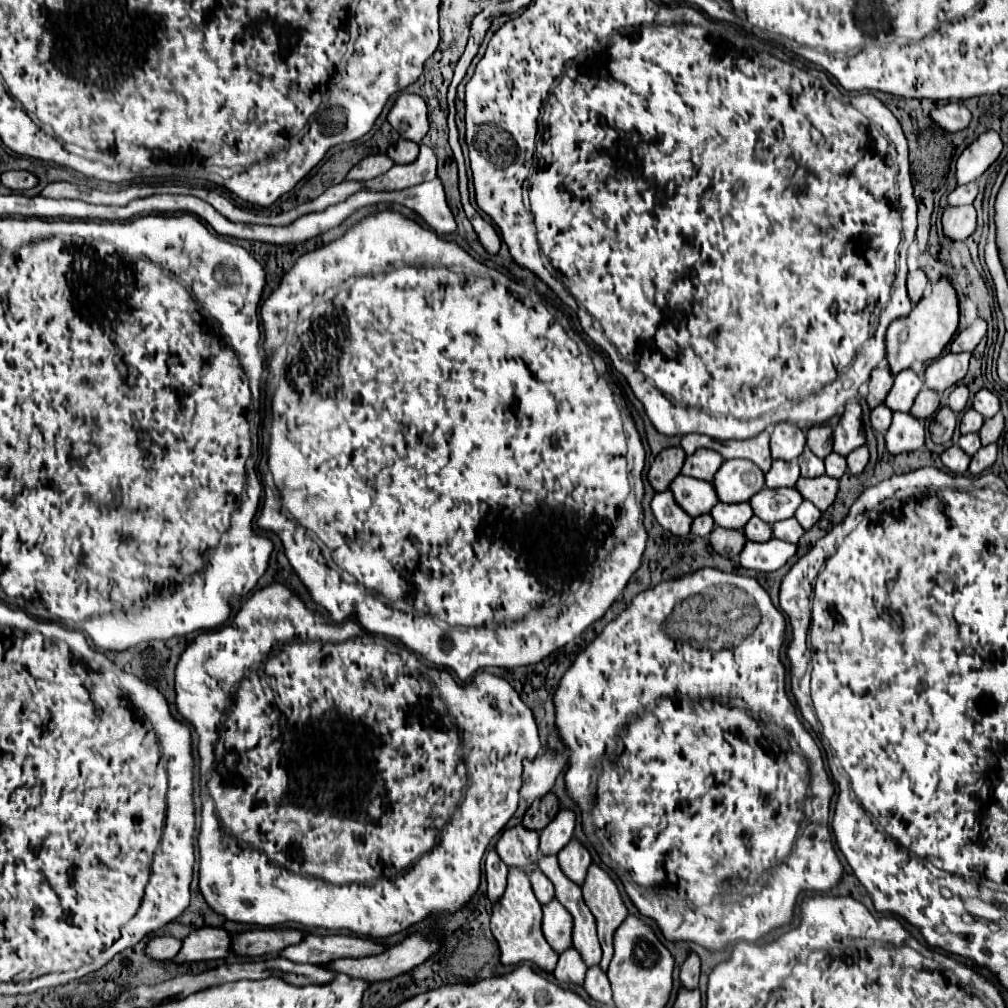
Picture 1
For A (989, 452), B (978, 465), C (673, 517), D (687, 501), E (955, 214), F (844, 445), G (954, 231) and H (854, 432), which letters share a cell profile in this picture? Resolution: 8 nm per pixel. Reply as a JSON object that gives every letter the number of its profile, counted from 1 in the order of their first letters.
{"A":1,"B":1,"C":2,"D":3,"E":4,"F":5,"G":4,"H":5}

